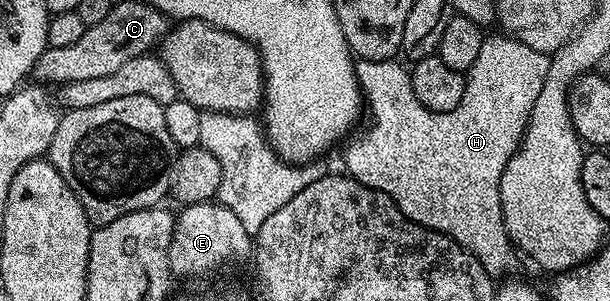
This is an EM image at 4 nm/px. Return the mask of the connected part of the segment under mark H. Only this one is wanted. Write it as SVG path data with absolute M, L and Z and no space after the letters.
M485 37L482 52L478 52L478 60L474 60L474 64L466 71L464 101L458 104L458 108L441 114L430 112L414 96L411 77L405 67L403 70L399 66L399 61L357 61L356 79L366 103L368 130L361 129L353 133L342 146L343 169L349 178L393 198L397 208L410 221L452 238L463 250L473 254L494 280L519 275L516 273L520 270L521 259L504 227L500 185L506 164L524 139L524 129L530 120L530 108L534 108L538 92L542 92L549 59L549 55L522 44L517 38L499 37Z

